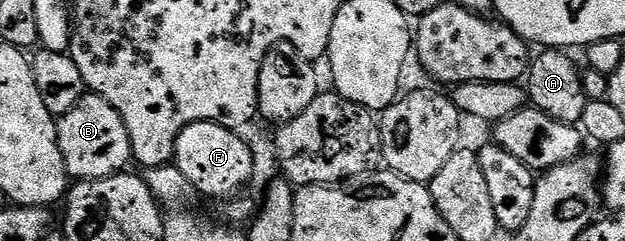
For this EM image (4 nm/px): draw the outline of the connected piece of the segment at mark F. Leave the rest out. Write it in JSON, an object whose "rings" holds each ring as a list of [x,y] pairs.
{"rings":[[[194,123],[189,125],[179,134],[175,142],[175,158],[173,165],[179,172],[187,178],[189,185],[196,192],[208,195],[211,199],[230,200],[238,196],[239,191],[255,175],[255,155],[251,152],[251,147],[242,139],[238,130],[230,127],[222,127],[219,123]]]}

